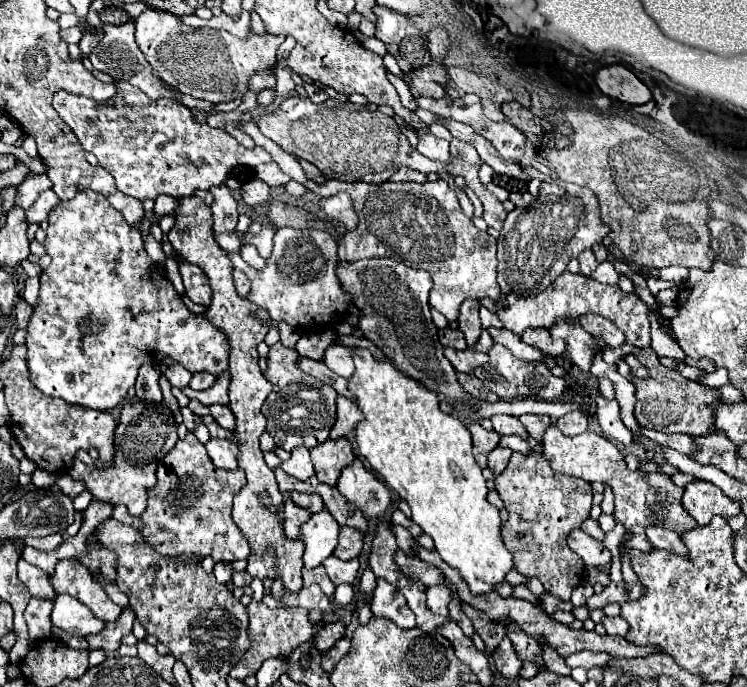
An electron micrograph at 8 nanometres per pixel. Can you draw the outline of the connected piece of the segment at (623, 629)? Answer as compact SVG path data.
M604 616L602 618L602 624L604 624L604 628L606 628L606 632L610 636L622 636L624 638L626 632L628 632L628 622L624 618L620 618L620 616L616 616L616 618Z

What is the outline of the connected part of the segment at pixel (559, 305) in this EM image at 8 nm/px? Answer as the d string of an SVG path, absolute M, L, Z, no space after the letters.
M564 272L560 274L544 292L540 292L538 296L530 296L530 298L522 298L516 294L508 296L508 306L498 310L498 318L502 320L504 328L508 328L510 332L516 332L518 336L522 336L522 332L526 328L536 328L536 326L544 326L550 328L554 324L556 316L568 314L572 318L580 318L586 312L594 312L600 314L608 320L612 320L626 336L626 342L636 346L636 348L646 348L650 346L650 322L648 322L648 306L632 292L626 294L620 290L620 286L608 286L608 284L600 284L584 274L570 274Z

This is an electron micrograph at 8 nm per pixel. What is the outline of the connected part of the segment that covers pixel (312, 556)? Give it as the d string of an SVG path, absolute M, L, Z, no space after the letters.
M322 510L314 514L304 526L300 538L304 540L304 566L306 568L316 568L326 560L336 544L338 544L338 534L340 534L340 524L334 520L334 516L328 510Z

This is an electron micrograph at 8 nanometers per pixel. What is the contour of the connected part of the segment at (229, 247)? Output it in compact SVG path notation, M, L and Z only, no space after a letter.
M232 232L232 234L216 234L216 240L218 240L218 244L220 244L226 252L240 252L240 246L242 246L240 236L244 236L244 234L240 234L240 232Z

